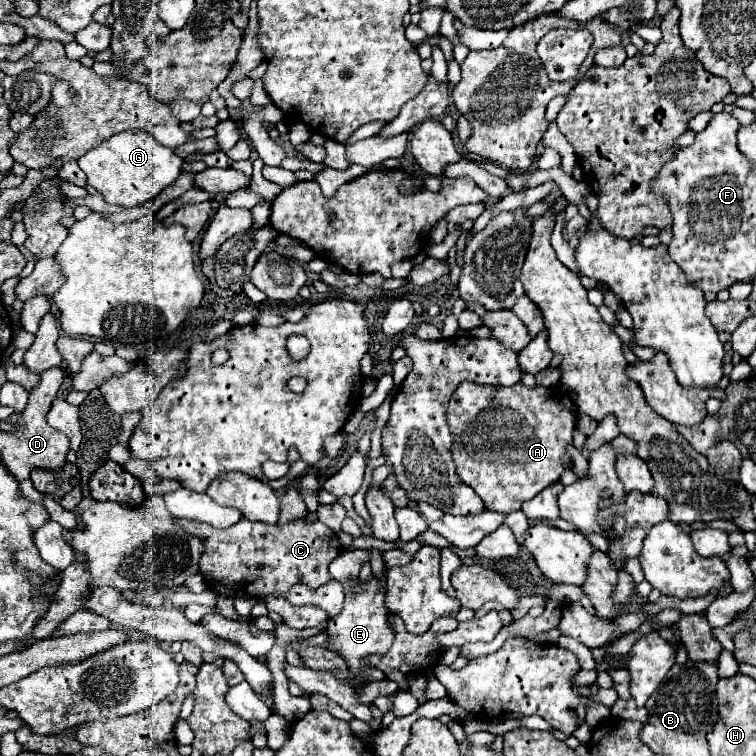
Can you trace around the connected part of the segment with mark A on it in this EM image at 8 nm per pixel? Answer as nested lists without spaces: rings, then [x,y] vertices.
[[[462,383],[448,403],[446,419],[452,433],[452,459],[458,477],[476,491],[486,509],[512,513],[518,511],[524,501],[532,499],[560,479],[564,471],[560,455],[564,455],[566,445],[572,443],[572,433],[576,429],[576,407],[570,395],[542,385],[530,389],[522,383],[516,383],[514,387],[478,387],[474,383]]]

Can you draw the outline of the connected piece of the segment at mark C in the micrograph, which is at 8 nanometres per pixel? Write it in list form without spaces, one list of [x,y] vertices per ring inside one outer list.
[[[174,519],[180,527],[184,527],[190,535],[202,539],[202,555],[198,561],[198,573],[204,577],[206,585],[222,597],[252,597],[252,599],[264,599],[268,611],[276,611],[282,615],[284,623],[288,623],[288,627],[292,629],[306,629],[306,627],[316,627],[320,623],[324,623],[328,619],[328,613],[320,607],[296,607],[290,605],[284,599],[284,593],[300,583],[306,585],[310,589],[318,589],[324,583],[330,581],[330,573],[328,573],[328,565],[340,555],[342,545],[336,537],[334,531],[330,531],[324,523],[314,521],[308,523],[306,519],[296,519],[284,525],[266,525],[266,523],[250,523],[248,519],[240,519],[238,523],[234,523],[234,527],[226,527],[226,529],[216,529],[208,523],[194,523],[188,519]]]

